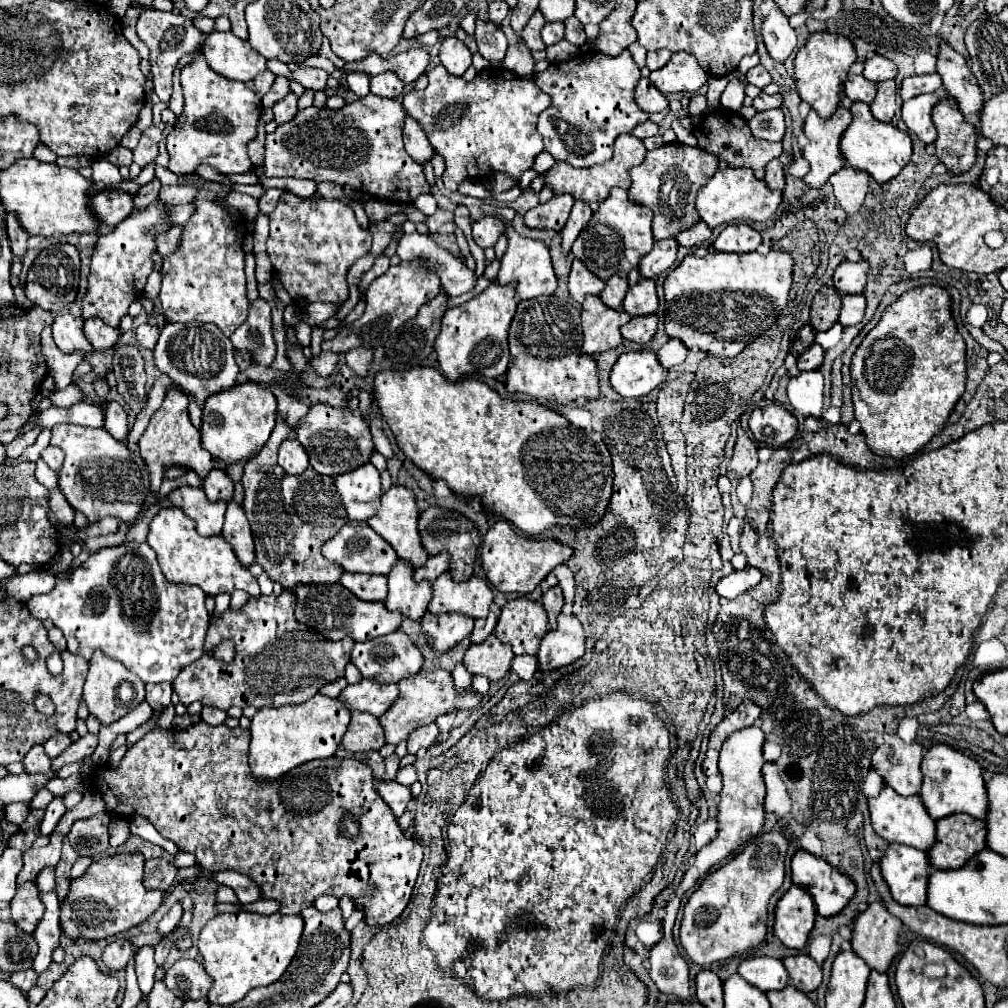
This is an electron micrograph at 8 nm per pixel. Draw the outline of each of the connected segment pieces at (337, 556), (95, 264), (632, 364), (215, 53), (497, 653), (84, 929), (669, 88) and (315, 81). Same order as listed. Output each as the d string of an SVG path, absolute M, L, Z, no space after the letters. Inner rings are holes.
M348 521L330 541L326 541L326 545L322 545L322 555L338 563L348 573L366 573L366 575L386 575L398 561L398 557L394 557L394 551L390 549L390 543L378 537L366 521L364 523Z
M156 201L148 209L124 219L110 233L100 235L90 263L90 289L84 297L84 319L100 317L106 325L118 327L120 317L128 313L130 303L142 295L146 279L152 273L150 255L156 251L154 237L170 227L164 219L164 207L162 201Z
M630 351L614 363L610 385L622 397L642 397L664 383L668 371L658 363L652 351Z
M210 33L202 43L202 55L210 69L234 81L252 81L258 73L266 71L266 59L242 41L228 33Z
M494 635L482 643L472 643L464 655L464 667L470 675L486 675L490 681L500 681L510 671L514 653L510 645L502 645Z
M124 853L104 857L92 863L86 873L70 883L70 891L62 903L62 929L72 939L104 939L122 933L146 921L160 905L162 891L148 891L142 885L144 857L140 853Z
M674 53L672 59L662 69L652 71L648 79L664 95L690 93L698 91L706 83L708 73L700 69L698 61L694 61L690 53Z
M296 69L292 71L292 77L296 83L300 83L304 89L320 91L326 87L328 73L324 69Z

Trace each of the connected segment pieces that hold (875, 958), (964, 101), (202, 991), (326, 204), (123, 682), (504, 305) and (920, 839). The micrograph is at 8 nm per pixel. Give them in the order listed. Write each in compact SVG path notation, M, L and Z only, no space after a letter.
M874 901L864 913L854 919L852 927L852 951L862 957L870 969L886 973L892 959L900 951L900 929L898 917L888 913L888 909Z
M946 41L940 43L936 73L942 79L944 91L958 103L958 109L968 113L980 113L982 109L982 89L974 81L966 59L956 53Z
M178 959L164 975L162 983L176 993L180 999L206 997L210 989L210 977L200 961Z
M284 191L280 201L278 201L278 207L270 215L270 237L268 237L266 247L268 247L268 255L272 259L274 271L276 271L282 287L288 291L292 301L304 299L308 303L322 301L322 303L342 305L348 299L346 273L358 257L362 257L370 251L372 233L368 229L366 231L360 229L356 217L354 217L354 211L342 201L298 199L296 195Z
M94 653L90 659L90 671L88 671L88 679L84 683L82 699L88 705L90 715L94 715L102 725L110 725L144 701L144 683L138 675L134 675L126 667L118 665L118 661L106 657L102 653Z
M490 283L480 295L468 303L448 309L440 323L440 335L436 337L434 351L438 355L440 371L448 381L458 381L460 377L498 377L508 369L508 327L518 305L516 285Z
M884 787L878 797L868 799L868 807L870 807L870 819L874 831L880 837L884 837L888 843L904 843L918 851L928 851L928 847L934 845L936 821L928 817L926 807L922 805L922 801L918 801L916 795L902 797L892 787Z

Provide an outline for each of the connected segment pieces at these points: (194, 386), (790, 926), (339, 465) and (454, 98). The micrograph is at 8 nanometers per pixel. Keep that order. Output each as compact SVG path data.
M170 323L162 327L160 339L154 347L156 367L168 375L174 383L190 391L192 397L204 403L210 395L232 387L238 379L238 365L234 359L234 347L228 337L220 333L214 323Z
M792 885L776 905L774 911L774 935L782 945L802 949L814 927L814 901L798 885Z
M322 403L312 405L310 411L300 419L296 433L298 433L298 441L302 443L302 447L310 457L312 469L320 475L336 477L336 475L354 471L366 465L372 453L376 453L368 421L364 419L364 415L356 415L350 409L330 407Z
M438 65L428 73L428 79L430 83L424 91L412 89L404 95L402 103L406 113L424 129L434 149L444 157L444 185L456 191L462 181L484 183L492 181L496 173L506 173L514 181L520 181L522 173L534 165L536 155L544 151L536 121L550 105L550 97L534 81L526 81L502 67L488 67L466 83Z

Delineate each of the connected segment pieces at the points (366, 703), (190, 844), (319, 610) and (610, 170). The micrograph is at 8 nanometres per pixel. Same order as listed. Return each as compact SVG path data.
M362 679L356 685L348 685L338 695L346 709L366 711L374 717L380 717L394 703L394 697L398 697L396 685L382 685L370 679Z
M204 721L188 727L188 729L154 729L150 733L146 733L136 745L132 745L120 767L118 769L112 769L108 765L100 767L96 771L96 775L92 777L92 787L96 787L104 801L106 801L106 807L108 807L108 813L110 815L116 815L120 819L130 819L130 817L136 817L136 815L142 815L146 817L156 829L160 835L164 835L166 839L172 839L180 851L190 851L196 855L198 863L208 869L208 871L222 871L222 869L234 869L242 875L248 875L262 891L262 899L276 899L280 901L280 913L284 915L298 915L302 909L306 907L312 907L316 897L320 895L334 895L334 897L344 897L348 895L352 901L354 901L354 907L360 909L366 917L366 923L368 925L386 925L386 923L392 923L396 917L400 917L400 913L406 909L408 901L410 901L410 895L412 895L412 887L416 883L416 877L418 877L418 869L420 869L420 863L422 863L422 855L424 855L424 847L412 839L412 837L406 837L406 833L398 827L398 821L394 817L394 813L390 813L390 807L382 801L382 797L378 797L376 789L374 789L374 777L372 777L372 769L362 763L362 761L356 761L356 759L338 759L338 757L330 757L330 759L316 759L316 761L310 761L306 765L300 765L298 769L292 769L290 773L286 773L286 777L280 777L278 781L272 781L272 783L254 783L252 779L252 773L248 769L248 745L250 745L250 733L236 727L234 731L228 729L226 725L218 725L218 727L212 727Z
M298 583L294 587L294 595L296 595L296 609L294 609L296 621L312 627L314 631L318 631L322 637L330 641L340 641L344 637L352 637L354 641L370 641L396 631L402 621L402 615L394 611L386 611L384 603L358 601L358 597L354 597L340 583L330 583L330 585Z
M622 135L618 137L618 141L614 143L614 157L606 163L606 165L594 165L594 167L586 167L586 169L574 169L572 165L566 163L554 163L546 173L544 173L544 187L550 187L554 195L572 195L574 199L582 199L584 203L592 203L598 201L602 203L604 197L608 197L612 187L622 187L628 189L630 187L630 175L628 171L636 165L640 165L646 157L646 147L644 143L634 137L634 135Z

